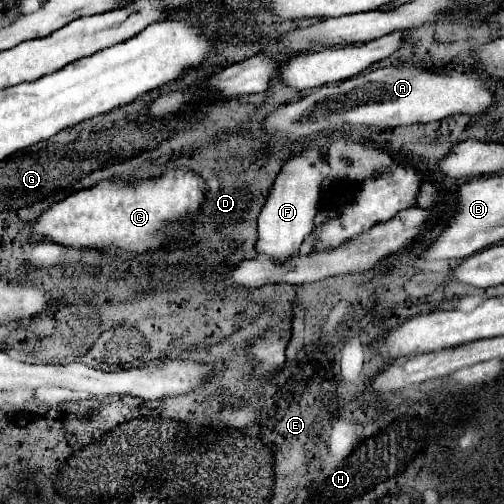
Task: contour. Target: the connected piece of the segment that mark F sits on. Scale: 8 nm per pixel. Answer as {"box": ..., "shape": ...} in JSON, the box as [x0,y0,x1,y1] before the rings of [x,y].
{"box":[259,149,325,259],"shape":[[[307,149],[285,163],[259,215],[259,253],[267,255],[269,259],[285,259],[285,255],[299,251],[303,239],[313,231],[313,217],[319,205],[319,187],[323,181],[323,165],[325,163],[319,149]]]}

